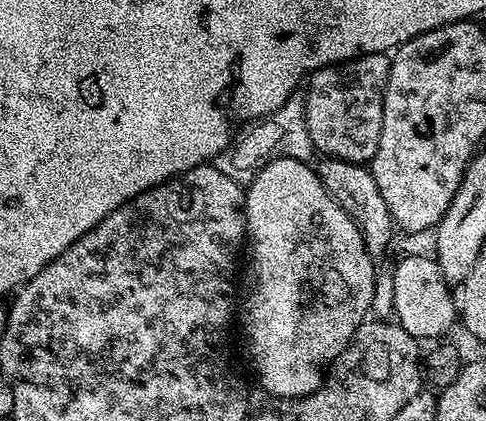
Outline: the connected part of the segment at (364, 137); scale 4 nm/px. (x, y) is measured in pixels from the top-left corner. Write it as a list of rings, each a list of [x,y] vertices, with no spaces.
[[[386,53],[361,55],[343,63],[333,63],[330,67],[321,67],[309,76],[304,87],[304,92],[306,91],[304,102],[308,137],[312,137],[315,152],[331,159],[343,159],[349,163],[369,164],[380,145],[380,125],[384,121],[382,94],[386,91],[390,61],[391,56]]]

